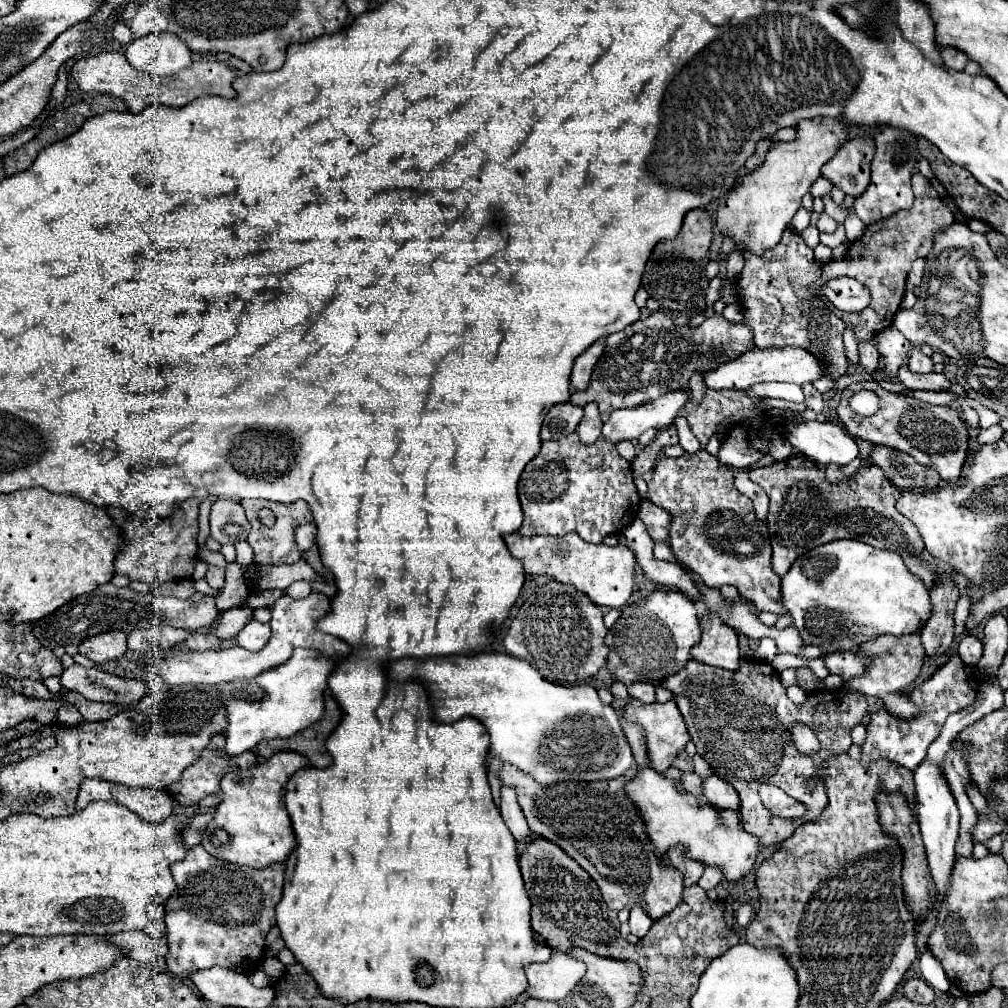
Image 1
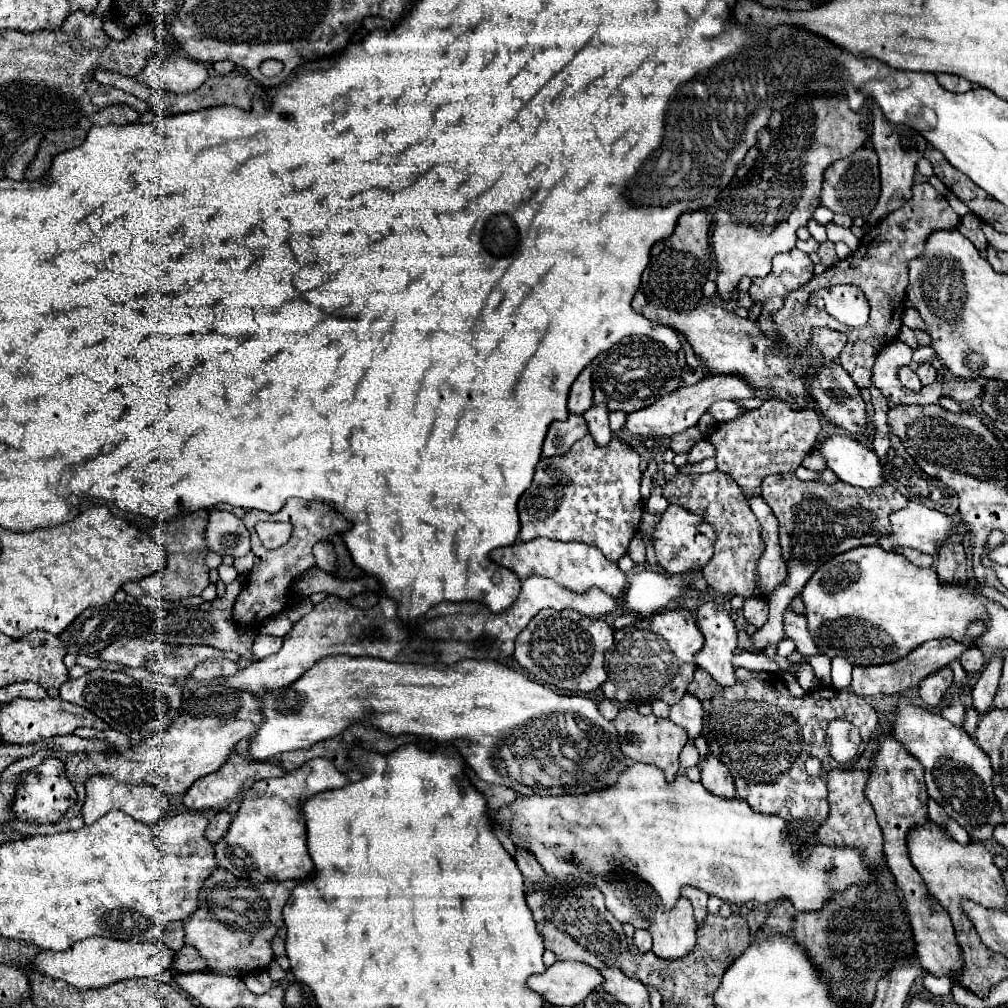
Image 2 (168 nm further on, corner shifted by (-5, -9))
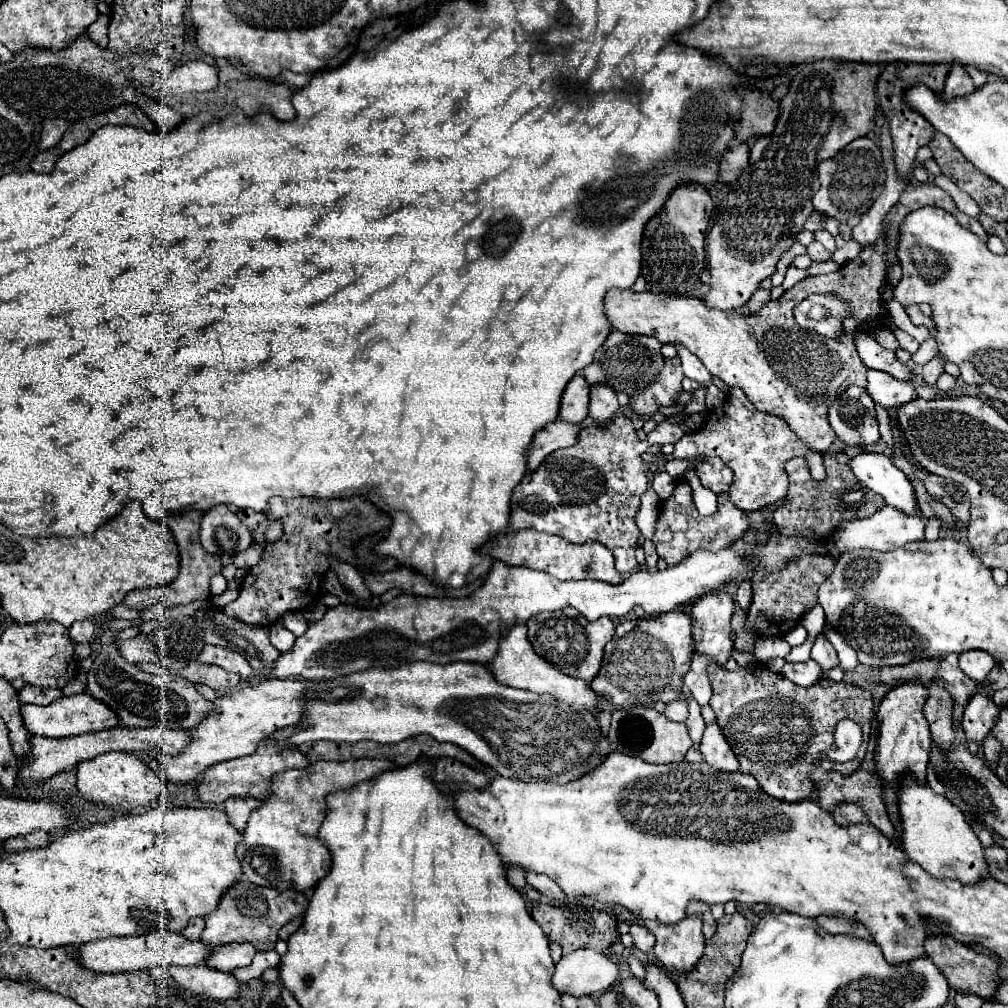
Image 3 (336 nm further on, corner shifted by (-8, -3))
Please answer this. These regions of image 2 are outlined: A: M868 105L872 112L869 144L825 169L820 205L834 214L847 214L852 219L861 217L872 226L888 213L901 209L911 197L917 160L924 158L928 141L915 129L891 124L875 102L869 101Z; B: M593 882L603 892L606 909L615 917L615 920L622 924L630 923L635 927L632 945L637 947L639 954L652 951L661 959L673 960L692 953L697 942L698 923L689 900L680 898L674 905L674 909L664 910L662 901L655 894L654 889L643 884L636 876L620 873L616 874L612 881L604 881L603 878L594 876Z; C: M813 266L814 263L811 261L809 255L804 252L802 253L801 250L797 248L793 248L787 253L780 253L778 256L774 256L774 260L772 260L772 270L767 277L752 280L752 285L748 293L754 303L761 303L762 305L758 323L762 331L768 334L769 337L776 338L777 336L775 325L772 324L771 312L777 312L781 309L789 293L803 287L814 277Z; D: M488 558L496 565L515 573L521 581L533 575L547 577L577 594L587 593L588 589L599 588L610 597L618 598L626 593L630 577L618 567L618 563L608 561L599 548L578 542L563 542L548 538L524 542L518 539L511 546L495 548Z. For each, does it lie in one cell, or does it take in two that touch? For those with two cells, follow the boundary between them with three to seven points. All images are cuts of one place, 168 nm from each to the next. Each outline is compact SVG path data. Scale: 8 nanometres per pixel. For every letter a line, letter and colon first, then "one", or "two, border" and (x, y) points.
A: two, border (868, 144), (876, 152), (880, 189), (876, 203), (870, 211), (867, 220)
B: two, border (636, 930), (641, 928), (650, 935), (652, 950)
C: one
D: one

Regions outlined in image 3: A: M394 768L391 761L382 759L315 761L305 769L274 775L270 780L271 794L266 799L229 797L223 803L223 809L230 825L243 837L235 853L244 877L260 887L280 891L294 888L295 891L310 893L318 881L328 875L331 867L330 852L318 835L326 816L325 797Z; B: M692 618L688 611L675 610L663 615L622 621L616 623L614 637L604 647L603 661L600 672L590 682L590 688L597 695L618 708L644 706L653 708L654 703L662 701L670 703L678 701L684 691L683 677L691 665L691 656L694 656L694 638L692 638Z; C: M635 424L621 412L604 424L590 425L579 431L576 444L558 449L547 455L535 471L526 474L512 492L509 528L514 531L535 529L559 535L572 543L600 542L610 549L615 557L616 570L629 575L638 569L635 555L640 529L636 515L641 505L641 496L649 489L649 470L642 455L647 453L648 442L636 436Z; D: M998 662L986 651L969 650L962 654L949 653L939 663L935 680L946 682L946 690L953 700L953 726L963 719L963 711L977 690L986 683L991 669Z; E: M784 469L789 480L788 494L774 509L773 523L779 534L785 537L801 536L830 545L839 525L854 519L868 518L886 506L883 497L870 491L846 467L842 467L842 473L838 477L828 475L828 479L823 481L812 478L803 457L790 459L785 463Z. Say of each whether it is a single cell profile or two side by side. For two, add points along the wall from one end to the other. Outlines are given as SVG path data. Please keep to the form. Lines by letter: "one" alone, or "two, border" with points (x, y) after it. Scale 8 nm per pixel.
A: two, border (261, 800), (260, 804), (251, 811), (247, 818), (243, 832)
B: one
C: one
D: two, border (959, 654), (959, 668), (979, 683)
E: one

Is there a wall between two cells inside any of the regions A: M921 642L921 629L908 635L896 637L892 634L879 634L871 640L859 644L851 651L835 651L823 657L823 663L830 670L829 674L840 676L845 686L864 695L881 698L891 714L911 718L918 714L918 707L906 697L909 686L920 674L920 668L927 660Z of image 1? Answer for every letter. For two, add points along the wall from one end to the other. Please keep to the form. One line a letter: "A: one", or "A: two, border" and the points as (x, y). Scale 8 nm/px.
A: two, border (850, 652), (859, 653), (864, 658), (866, 667), (861, 674), (849, 677), (845, 681)

